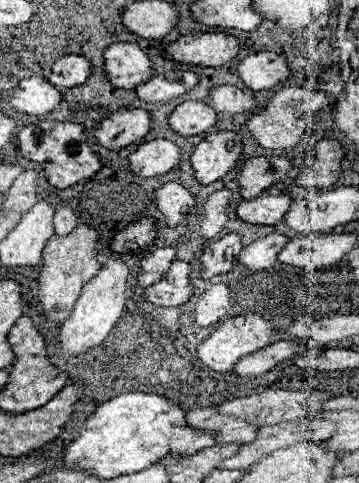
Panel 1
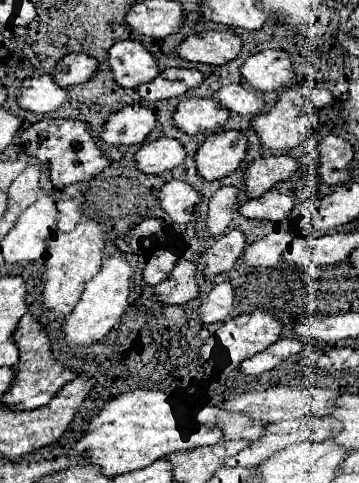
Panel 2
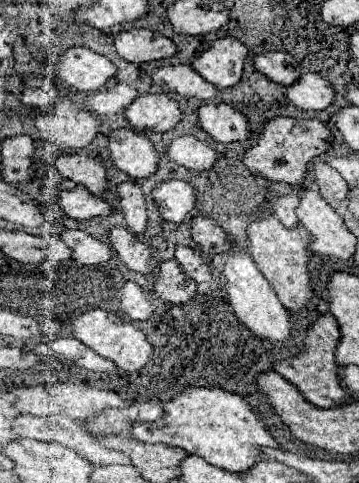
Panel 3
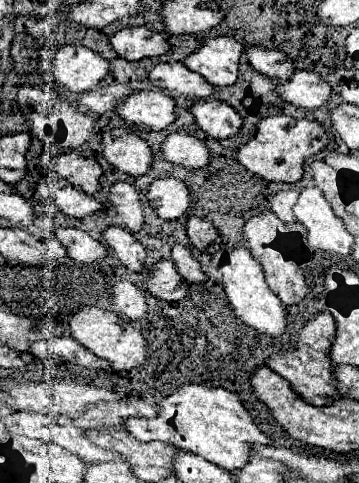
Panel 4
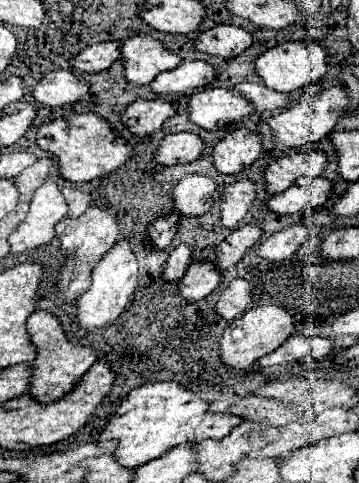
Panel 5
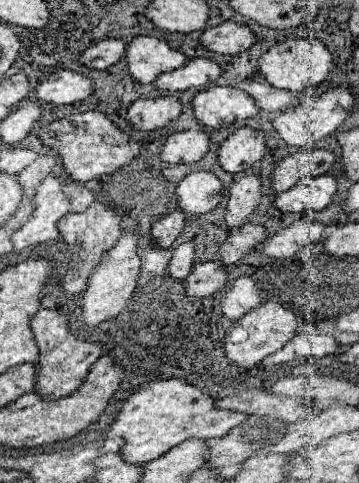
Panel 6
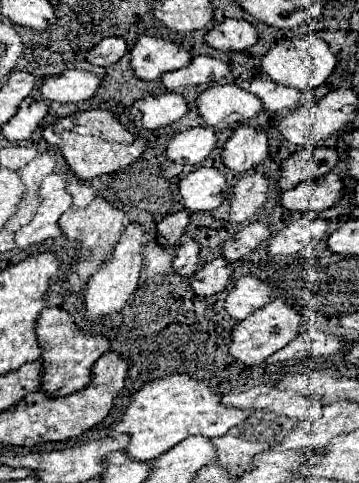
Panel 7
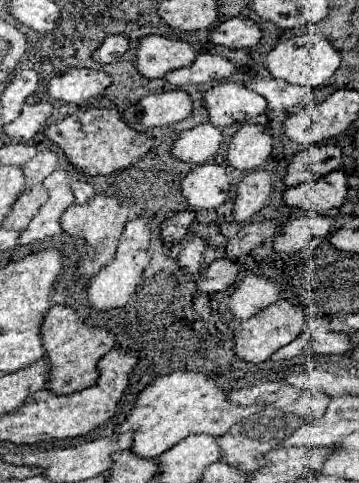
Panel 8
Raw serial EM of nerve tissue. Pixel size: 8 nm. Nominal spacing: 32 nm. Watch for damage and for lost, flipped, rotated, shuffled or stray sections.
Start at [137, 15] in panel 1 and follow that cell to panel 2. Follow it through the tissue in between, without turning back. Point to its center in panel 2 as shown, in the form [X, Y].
[155, 18]

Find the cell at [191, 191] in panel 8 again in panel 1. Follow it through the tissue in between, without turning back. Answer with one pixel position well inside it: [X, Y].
[174, 200]

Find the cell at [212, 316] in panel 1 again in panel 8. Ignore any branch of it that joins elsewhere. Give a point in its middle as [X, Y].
[253, 292]

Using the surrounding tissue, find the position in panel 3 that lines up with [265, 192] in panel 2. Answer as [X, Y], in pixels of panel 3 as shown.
[93, 192]

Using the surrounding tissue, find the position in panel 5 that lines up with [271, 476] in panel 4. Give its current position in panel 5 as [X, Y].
[87, 476]

